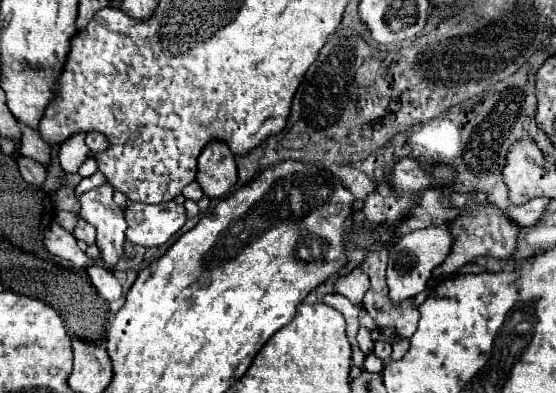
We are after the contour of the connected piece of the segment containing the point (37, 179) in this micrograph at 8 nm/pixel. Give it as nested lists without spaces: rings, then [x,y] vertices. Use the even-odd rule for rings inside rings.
[[[20,157],[18,159],[18,165],[20,165],[20,173],[22,177],[34,185],[34,187],[44,187],[46,183],[46,167],[30,157]]]

